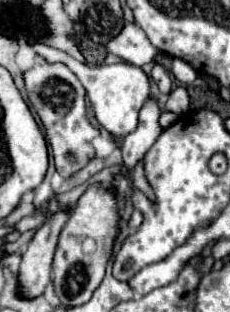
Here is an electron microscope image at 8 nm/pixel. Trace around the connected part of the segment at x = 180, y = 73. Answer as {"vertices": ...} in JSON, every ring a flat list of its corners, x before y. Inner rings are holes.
{"vertices":[[171,58,171,72,181,84,191,84,197,78,197,72,181,58]]}

